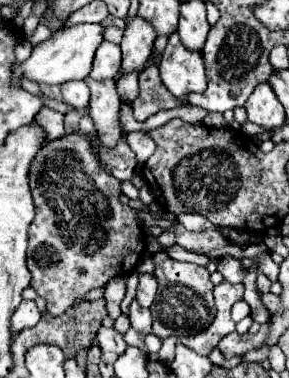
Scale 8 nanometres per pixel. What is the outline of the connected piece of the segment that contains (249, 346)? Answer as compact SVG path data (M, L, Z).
M270 321L262 325L259 333L256 334L245 333L245 335L239 335L237 331L233 331L217 347L221 349L225 359L231 359L235 355L245 355L253 349L259 349L265 343L269 336L269 327Z

